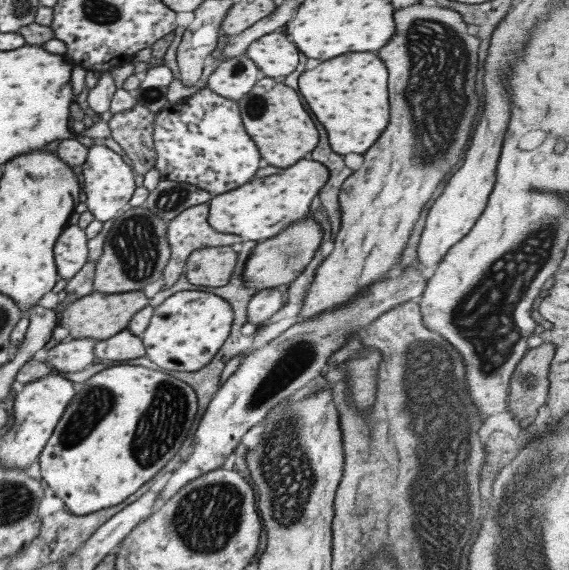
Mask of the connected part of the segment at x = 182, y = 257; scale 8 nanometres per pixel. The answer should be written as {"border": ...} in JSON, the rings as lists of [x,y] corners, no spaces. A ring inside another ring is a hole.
{"border":[[[209,203],[197,204],[183,210],[180,214],[177,214],[167,224],[167,239],[171,250],[171,257],[168,264],[162,271],[162,277],[164,278],[164,288],[168,289],[168,286],[172,286],[180,279],[180,276],[184,274],[187,258],[199,248],[208,247],[221,247],[231,246],[236,242],[242,242],[242,237],[233,234],[224,234],[218,232],[215,228],[212,228],[208,224]]]}

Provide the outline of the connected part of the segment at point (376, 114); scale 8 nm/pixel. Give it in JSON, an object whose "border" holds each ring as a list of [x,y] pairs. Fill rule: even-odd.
{"border":[[[350,52],[350,54],[338,56],[336,60],[328,60],[312,70],[306,70],[298,78],[298,86],[300,86],[298,90],[302,98],[306,100],[314,116],[320,120],[320,124],[326,128],[332,150],[342,156],[350,152],[363,155],[386,128],[388,124],[388,86],[386,84],[388,84],[388,72],[384,62],[376,54],[368,54],[368,52]]]}

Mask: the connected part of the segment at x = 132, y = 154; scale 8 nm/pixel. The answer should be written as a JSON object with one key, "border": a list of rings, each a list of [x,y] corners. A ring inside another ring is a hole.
{"border":[[[136,104],[128,110],[113,114],[108,122],[112,138],[132,160],[136,174],[145,175],[155,168],[157,152],[153,145],[155,113],[144,105]]]}

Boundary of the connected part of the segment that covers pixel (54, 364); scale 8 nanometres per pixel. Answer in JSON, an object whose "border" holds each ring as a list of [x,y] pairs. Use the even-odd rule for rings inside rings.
{"border":[[[68,338],[50,351],[42,352],[42,361],[46,361],[51,370],[56,368],[60,374],[80,372],[96,362],[94,347],[97,342],[93,338]]]}

